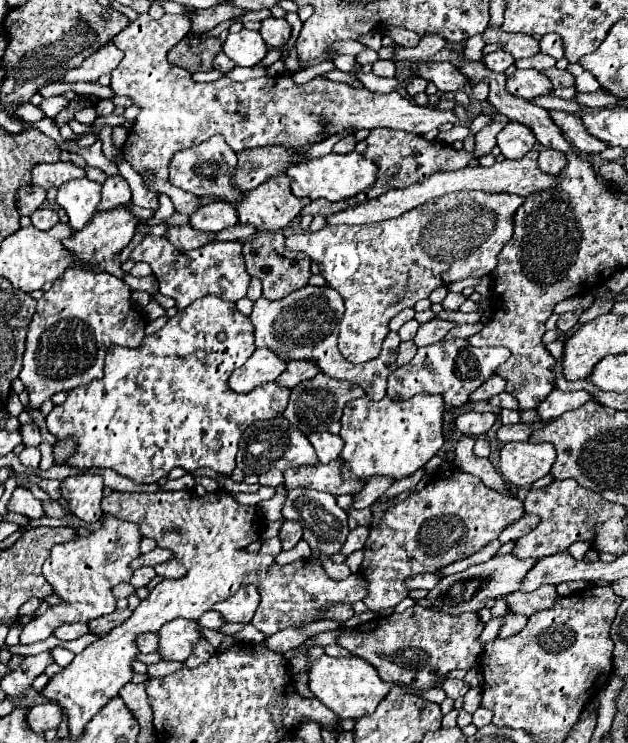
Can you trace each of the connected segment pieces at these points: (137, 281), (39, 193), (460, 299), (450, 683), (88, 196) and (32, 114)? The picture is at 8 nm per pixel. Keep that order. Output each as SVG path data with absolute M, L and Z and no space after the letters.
M130 273L124 277L124 281L134 289L134 291L146 291L150 295L158 293L158 279L154 275L148 277L132 277Z
M28 185L28 189L20 189L18 191L18 211L20 215L32 215L36 209L42 207L42 203L46 201L46 189L36 187L36 185Z
M450 291L450 293L446 295L446 299L442 301L442 307L444 307L444 309L452 309L452 311L456 311L464 301L466 301L466 297L464 297L462 293L454 293L454 291Z
M448 679L448 681L444 681L442 689L446 691L446 695L448 695L450 699L458 699L458 697L464 697L470 687L468 687L468 683L462 681L462 679Z
M78 179L78 181L68 181L66 185L58 187L58 197L56 203L66 209L70 217L70 227L74 231L84 229L90 219L94 217L98 203L100 203L100 187L96 181L90 179Z
M26 103L26 105L20 105L20 107L18 107L18 117L24 117L24 121L36 123L36 121L44 119L46 115L42 113L40 107L36 107L36 105L32 105L32 103Z

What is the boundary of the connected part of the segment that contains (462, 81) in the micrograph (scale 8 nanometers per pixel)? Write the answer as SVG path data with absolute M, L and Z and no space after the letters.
M424 63L414 71L418 77L432 81L442 93L444 91L460 91L470 83L466 75L462 75L452 63Z

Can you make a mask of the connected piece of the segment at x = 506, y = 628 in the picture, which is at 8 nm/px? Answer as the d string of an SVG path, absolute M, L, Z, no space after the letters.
M512 613L510 617L506 617L506 625L502 625L500 637L506 639L506 637L512 637L512 635L520 633L520 631L526 627L526 623L528 623L528 617L522 617L522 615Z

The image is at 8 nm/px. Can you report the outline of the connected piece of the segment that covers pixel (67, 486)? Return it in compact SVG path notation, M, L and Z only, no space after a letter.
M84 473L76 477L68 477L60 485L62 497L68 501L68 509L72 515L82 519L84 523L96 523L102 517L100 501L102 501L102 477Z

